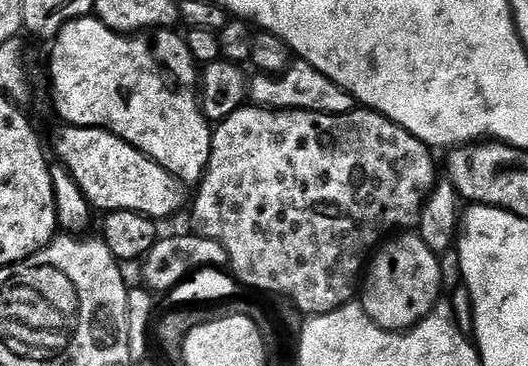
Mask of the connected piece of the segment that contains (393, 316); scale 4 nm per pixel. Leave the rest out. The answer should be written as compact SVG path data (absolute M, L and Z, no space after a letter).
M402 233L383 242L369 264L360 291L360 302L368 317L386 331L401 333L433 314L441 300L444 283L439 259L439 252L428 249L417 233Z

